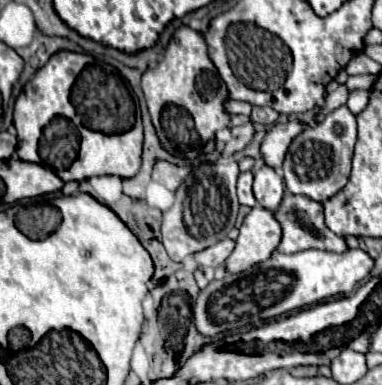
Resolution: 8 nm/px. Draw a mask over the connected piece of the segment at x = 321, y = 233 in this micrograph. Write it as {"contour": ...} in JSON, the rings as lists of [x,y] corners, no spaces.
{"contour":[[[286,192],[284,198],[282,198],[282,202],[280,202],[280,206],[278,206],[278,210],[274,210],[274,218],[282,226],[282,240],[280,240],[278,248],[276,248],[282,254],[294,254],[294,252],[308,250],[308,248],[330,250],[330,252],[344,252],[348,248],[346,242],[344,242],[344,238],[336,236],[332,230],[326,228],[322,204],[314,202],[312,198]]]}

